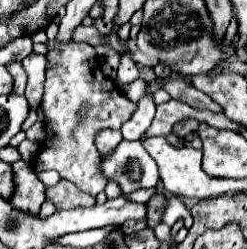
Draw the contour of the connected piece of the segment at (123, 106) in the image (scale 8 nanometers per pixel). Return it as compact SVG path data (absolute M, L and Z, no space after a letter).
M48 42L48 60L52 66L46 70L42 108L46 114L46 140L40 154L34 160L34 168L56 170L64 180L74 182L80 190L98 196L106 188L104 176L98 172L100 156L90 156L94 146L94 134L104 128L120 130L120 126L136 112L136 104L130 102L120 90L112 86L112 80L98 68L96 50L84 42L58 44Z

